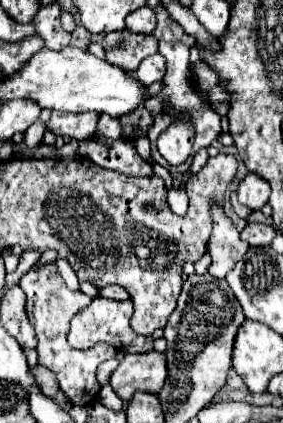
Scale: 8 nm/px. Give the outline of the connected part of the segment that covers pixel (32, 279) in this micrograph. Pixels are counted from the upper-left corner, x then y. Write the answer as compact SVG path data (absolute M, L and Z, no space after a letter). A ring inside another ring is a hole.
M54 263L32 267L26 275L22 275L20 287L26 293L26 313L38 337L38 345L36 345L38 365L50 369L58 377L60 391L70 399L70 403L82 405L82 407L90 405L92 401L98 399L98 393L100 393L100 383L96 381L96 369L102 361L116 357L116 349L108 343L98 343L88 351L76 351L68 345L66 333L70 329L70 319L92 299L82 291L70 291L64 285L62 277L58 275Z

